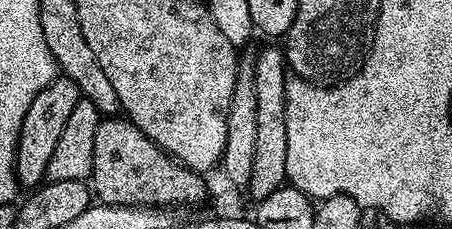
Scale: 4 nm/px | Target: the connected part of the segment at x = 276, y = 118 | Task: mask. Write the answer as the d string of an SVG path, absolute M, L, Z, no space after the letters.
M280 47L265 48L261 53L253 56L253 81L255 82L255 162L251 165L248 195L254 196L254 201L267 198L267 194L275 194L287 180L287 114L285 113L285 82L287 79L287 65L284 51Z

